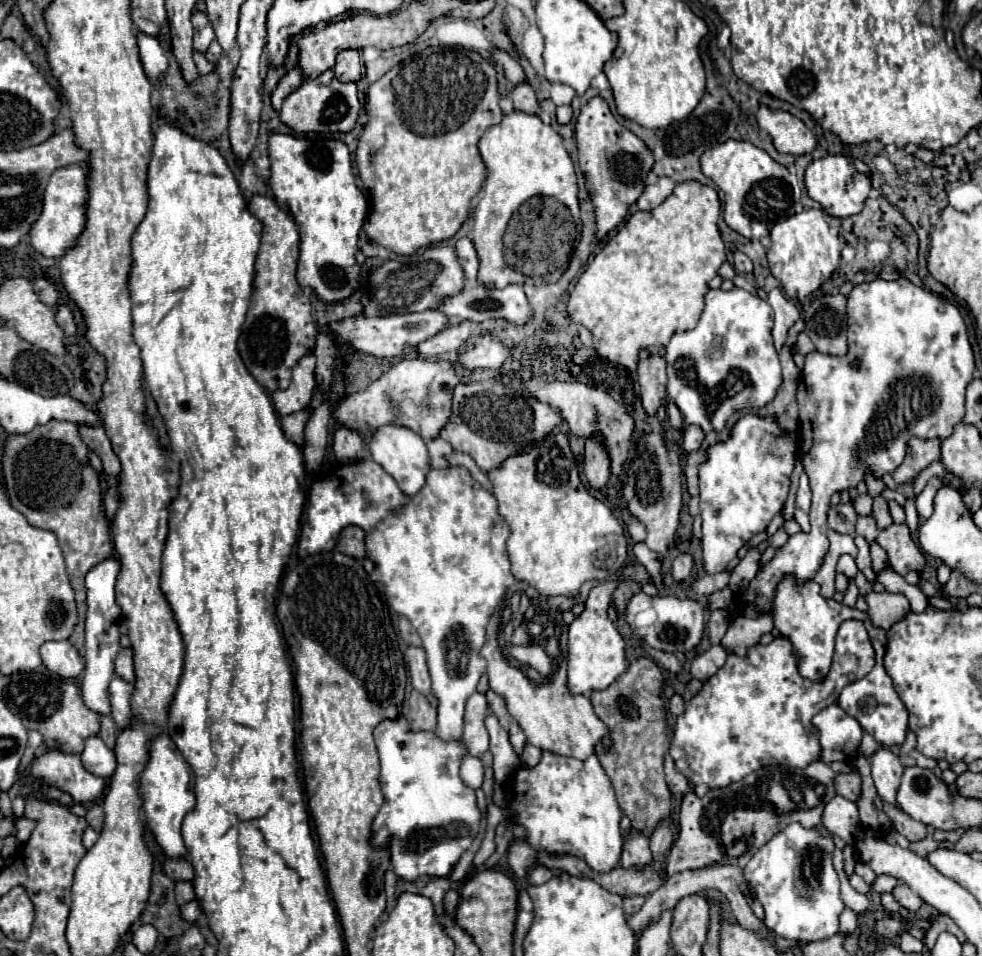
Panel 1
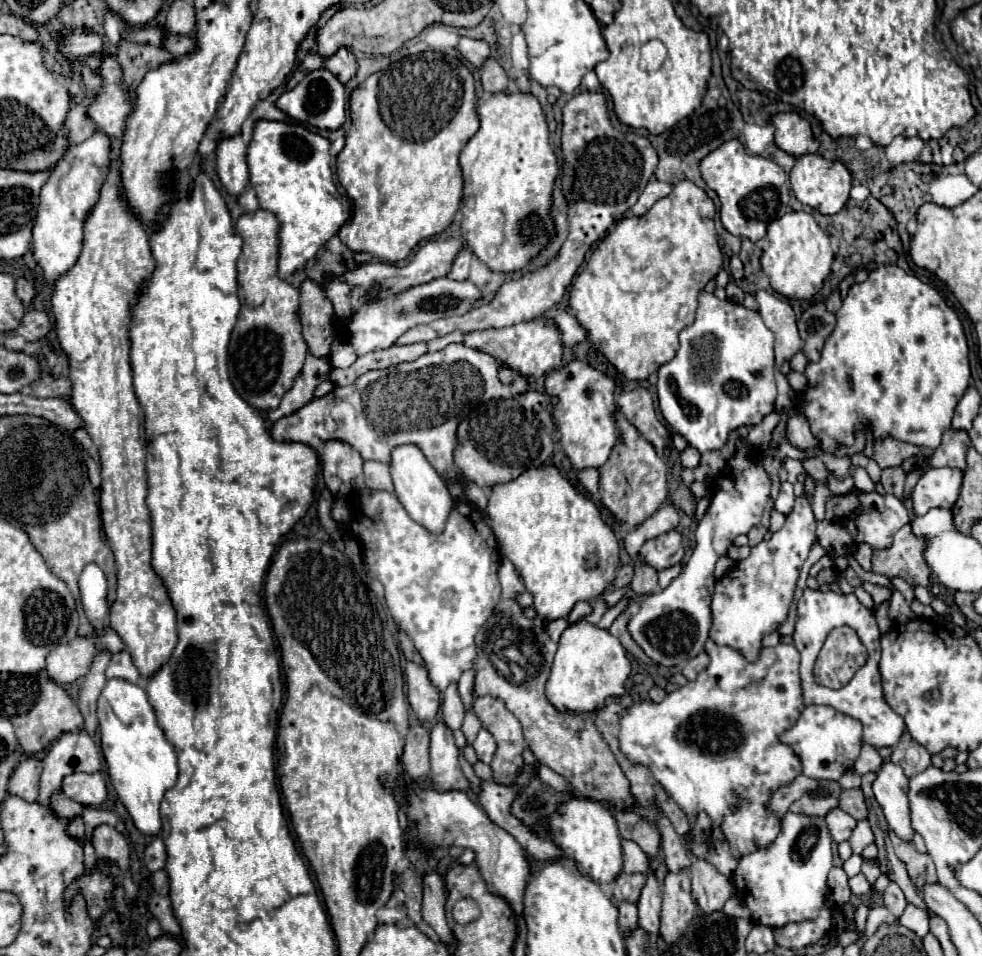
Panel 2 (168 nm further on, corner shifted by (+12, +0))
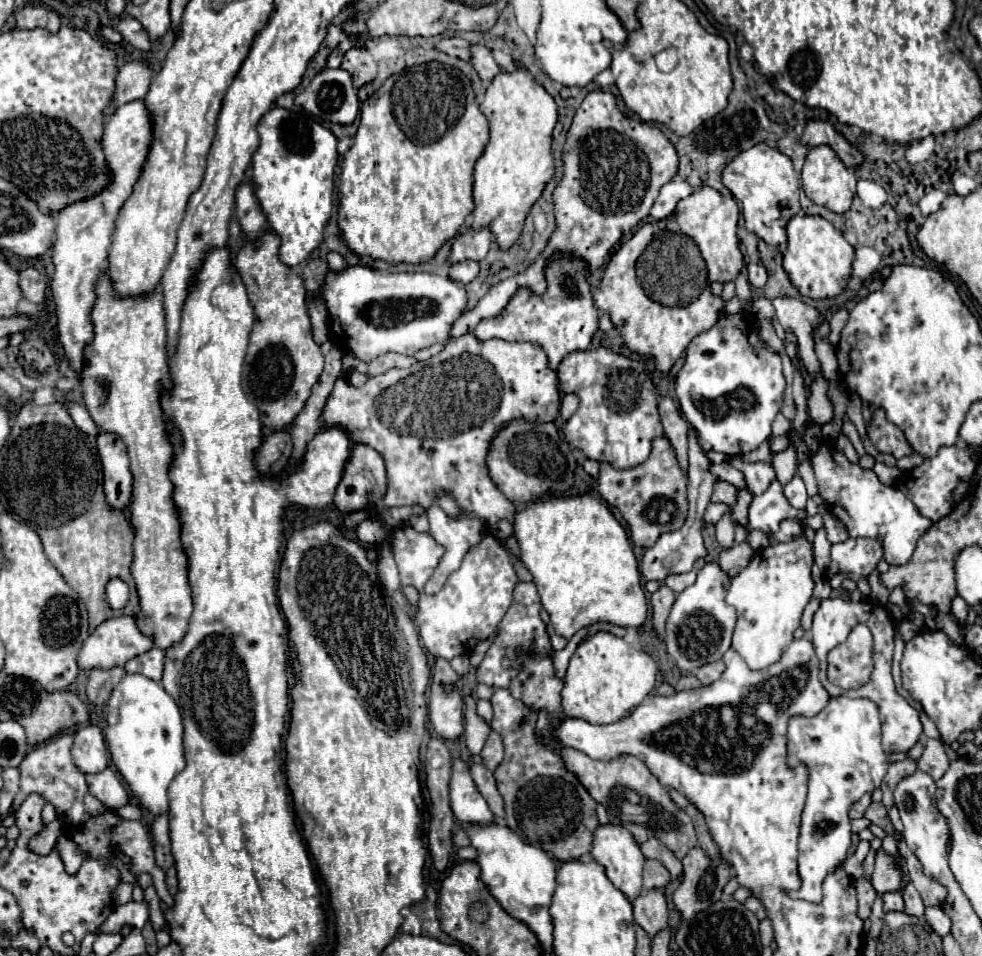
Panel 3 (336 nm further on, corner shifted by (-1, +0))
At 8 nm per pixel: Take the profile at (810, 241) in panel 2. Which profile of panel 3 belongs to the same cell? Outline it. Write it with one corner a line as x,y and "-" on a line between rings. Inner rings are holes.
795,215
787,225
787,249
783,253
783,267
793,287
811,299
837,297
851,275
853,247
849,241
819,215

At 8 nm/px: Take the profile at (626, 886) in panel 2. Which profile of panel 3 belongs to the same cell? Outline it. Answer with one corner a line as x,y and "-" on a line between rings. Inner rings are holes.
651,889
645,895
639,895
631,905
637,925
641,925
649,937
667,927
667,901
661,889

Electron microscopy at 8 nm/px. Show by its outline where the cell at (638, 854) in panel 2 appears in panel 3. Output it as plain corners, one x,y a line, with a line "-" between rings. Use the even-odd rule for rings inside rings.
647,859
645,869
643,869
643,889
653,889
653,887
665,887
669,883
671,875
665,871
663,863
657,863
657,859

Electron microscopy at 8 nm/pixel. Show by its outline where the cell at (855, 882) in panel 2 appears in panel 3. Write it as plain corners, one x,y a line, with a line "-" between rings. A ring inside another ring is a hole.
885,851
877,853
871,885
879,895
883,895
887,891
899,891
901,889
901,873
897,869
895,857
889,857

